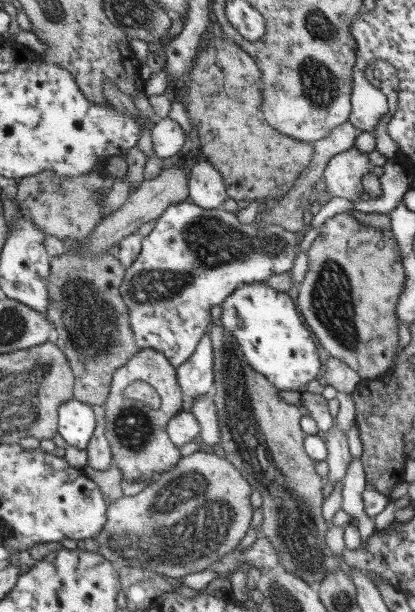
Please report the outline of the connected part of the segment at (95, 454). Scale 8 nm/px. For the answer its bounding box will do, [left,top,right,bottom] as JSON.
[86,405,114,470]

